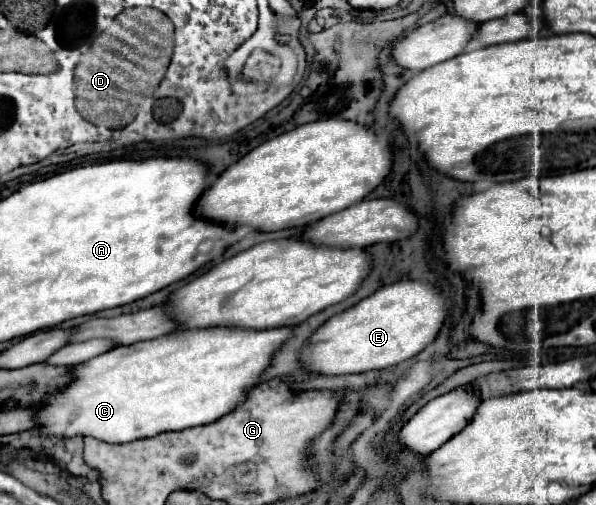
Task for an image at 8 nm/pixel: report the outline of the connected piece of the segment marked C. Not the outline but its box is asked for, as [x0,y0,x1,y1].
[36,327,295,443]

